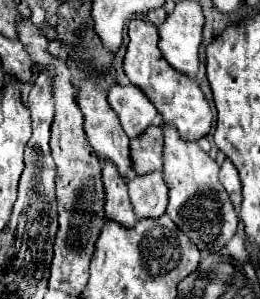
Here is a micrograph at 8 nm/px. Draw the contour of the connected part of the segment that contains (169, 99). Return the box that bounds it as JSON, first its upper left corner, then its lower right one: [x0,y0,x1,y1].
[124,17,212,141]

